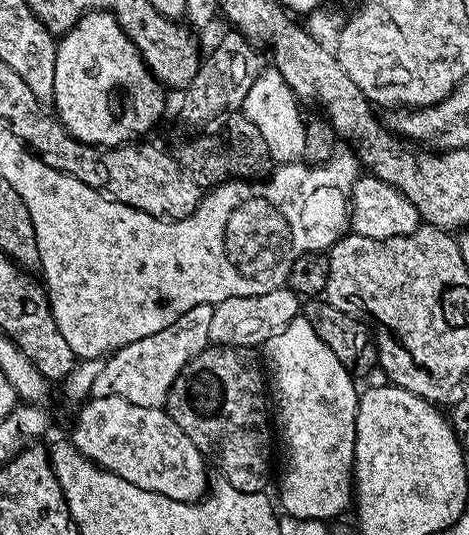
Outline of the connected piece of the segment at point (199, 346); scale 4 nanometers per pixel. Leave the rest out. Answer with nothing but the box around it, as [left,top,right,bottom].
[92,305,213,409]

